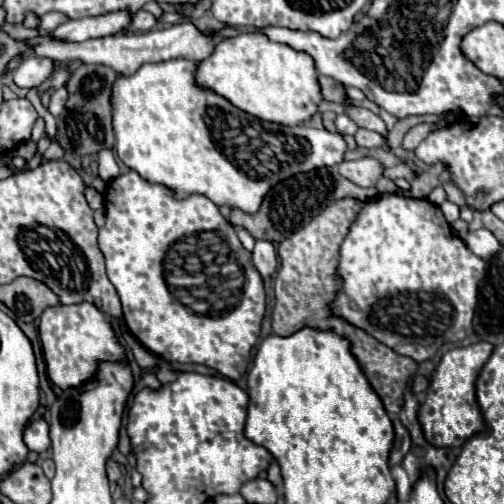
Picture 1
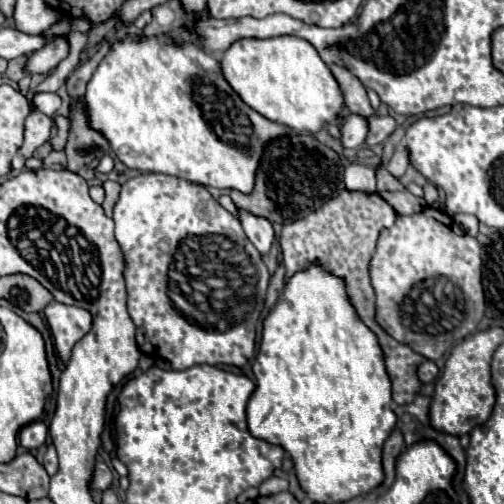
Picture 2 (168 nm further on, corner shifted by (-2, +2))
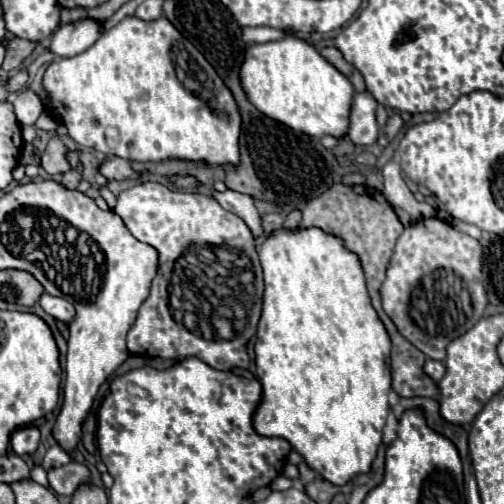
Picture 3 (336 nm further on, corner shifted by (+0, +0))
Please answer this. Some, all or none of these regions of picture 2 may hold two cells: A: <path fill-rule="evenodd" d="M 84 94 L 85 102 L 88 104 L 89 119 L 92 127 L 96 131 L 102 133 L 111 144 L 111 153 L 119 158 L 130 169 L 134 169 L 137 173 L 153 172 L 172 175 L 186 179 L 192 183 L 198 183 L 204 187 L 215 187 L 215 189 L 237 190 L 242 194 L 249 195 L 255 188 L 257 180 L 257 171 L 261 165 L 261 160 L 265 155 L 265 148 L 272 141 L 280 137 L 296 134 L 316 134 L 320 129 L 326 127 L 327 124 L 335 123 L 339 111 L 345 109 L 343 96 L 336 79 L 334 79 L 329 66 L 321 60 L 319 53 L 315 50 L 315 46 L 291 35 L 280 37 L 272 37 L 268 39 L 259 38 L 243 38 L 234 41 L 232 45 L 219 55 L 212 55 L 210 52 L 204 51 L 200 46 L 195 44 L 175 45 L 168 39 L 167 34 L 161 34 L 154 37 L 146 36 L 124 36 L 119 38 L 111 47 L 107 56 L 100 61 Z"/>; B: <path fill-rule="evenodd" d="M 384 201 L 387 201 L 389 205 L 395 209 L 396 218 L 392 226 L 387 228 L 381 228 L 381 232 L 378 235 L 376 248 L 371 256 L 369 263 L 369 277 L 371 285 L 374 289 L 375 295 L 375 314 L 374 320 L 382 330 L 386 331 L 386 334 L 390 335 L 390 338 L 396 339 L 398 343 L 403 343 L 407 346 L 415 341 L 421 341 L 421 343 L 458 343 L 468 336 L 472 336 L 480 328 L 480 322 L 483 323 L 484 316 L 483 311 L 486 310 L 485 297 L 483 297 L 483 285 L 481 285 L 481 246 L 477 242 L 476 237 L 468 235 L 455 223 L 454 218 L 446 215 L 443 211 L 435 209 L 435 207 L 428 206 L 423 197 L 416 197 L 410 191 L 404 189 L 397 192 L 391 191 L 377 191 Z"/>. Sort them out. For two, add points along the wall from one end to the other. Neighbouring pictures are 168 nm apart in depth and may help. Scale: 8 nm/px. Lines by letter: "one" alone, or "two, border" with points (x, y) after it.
A: two, border (219, 57), (219, 67), (224, 80), (247, 104), (270, 120), (280, 122), (295, 132)
B: two, border (427, 207), (408, 214), (396, 214)

